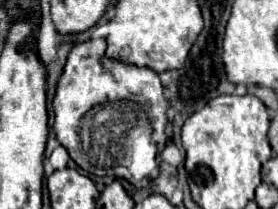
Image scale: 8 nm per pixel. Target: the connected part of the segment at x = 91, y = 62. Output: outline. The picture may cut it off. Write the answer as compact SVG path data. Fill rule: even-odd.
M88 40L82 44L76 44L66 60L66 66L58 78L56 94L52 100L54 108L54 134L56 140L68 150L70 158L88 174L94 176L112 176L112 178L124 178L134 186L146 186L154 176L150 174L148 178L134 180L126 166L126 136L150 136L150 142L156 144L156 150L162 150L166 144L164 128L166 128L166 110L168 110L168 100L162 94L162 84L160 78L154 70L148 68L138 68L138 66L128 66L116 60L110 60L104 56L106 50L106 40Z

